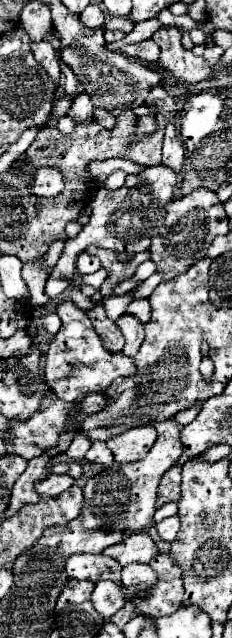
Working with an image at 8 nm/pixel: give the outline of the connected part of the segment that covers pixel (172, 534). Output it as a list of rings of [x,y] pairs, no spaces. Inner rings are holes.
[[[176,514],[176,516],[170,516],[170,518],[160,520],[160,522],[156,524],[156,528],[158,528],[158,534],[160,534],[160,538],[162,538],[162,540],[172,542],[172,540],[176,538],[178,530],[180,530],[180,518],[178,518],[178,514]]]

